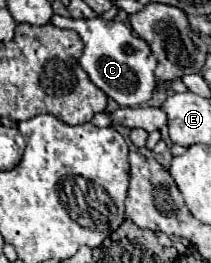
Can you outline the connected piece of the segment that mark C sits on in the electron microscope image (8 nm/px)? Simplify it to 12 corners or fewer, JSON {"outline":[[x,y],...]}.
{"outline":[[75,19],[81,67],[121,107],[157,89],[157,59],[121,21]]}

